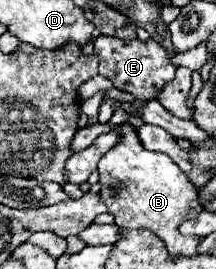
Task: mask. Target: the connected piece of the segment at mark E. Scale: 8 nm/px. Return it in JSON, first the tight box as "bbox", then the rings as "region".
{"bbox":[95,35,175,97],"region":[[[99,35],[95,39],[95,55],[99,55],[101,59],[99,73],[111,79],[115,87],[131,93],[133,97],[157,97],[163,85],[175,77],[175,65],[171,65],[167,51],[153,39],[147,41],[133,39],[125,43],[121,39]]]}

